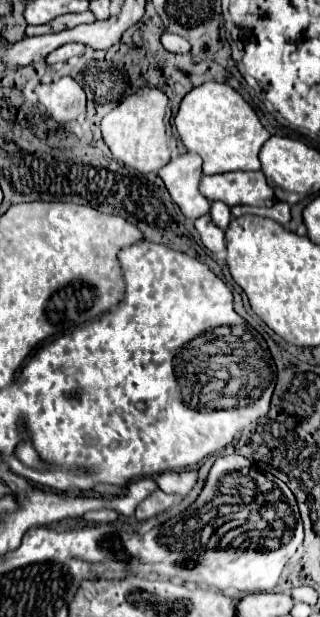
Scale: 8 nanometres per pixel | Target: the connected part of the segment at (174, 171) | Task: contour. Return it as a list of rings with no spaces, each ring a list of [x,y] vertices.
[[[184,153],[164,165],[158,175],[166,183],[172,201],[188,219],[198,219],[210,211],[210,203],[200,195],[198,185],[202,177],[202,159],[196,153]]]

